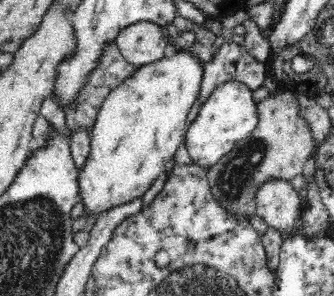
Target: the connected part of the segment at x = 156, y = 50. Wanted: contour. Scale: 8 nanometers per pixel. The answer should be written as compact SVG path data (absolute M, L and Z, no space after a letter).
M139 22L123 29L115 44L125 59L138 67L159 61L168 54L162 26L151 22Z

